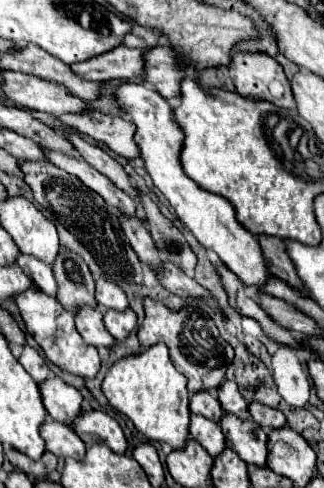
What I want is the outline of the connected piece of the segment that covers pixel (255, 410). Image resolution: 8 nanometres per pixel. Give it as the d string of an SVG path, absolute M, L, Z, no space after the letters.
M250 402L248 404L248 412L254 418L254 422L258 422L264 430L286 426L286 418L282 416L282 412L280 410L274 410L274 408L266 408L264 404Z

